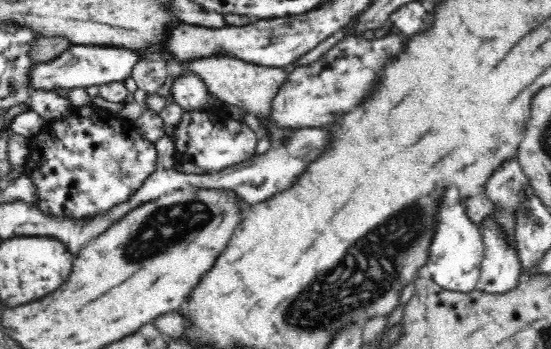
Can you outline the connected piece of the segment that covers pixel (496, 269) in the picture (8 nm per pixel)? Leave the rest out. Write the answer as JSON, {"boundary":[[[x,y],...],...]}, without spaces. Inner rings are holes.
{"boundary":[[[485,216],[480,230],[484,257],[477,288],[485,292],[505,293],[519,283],[522,267],[518,249],[511,244],[511,236],[495,216]]]}

